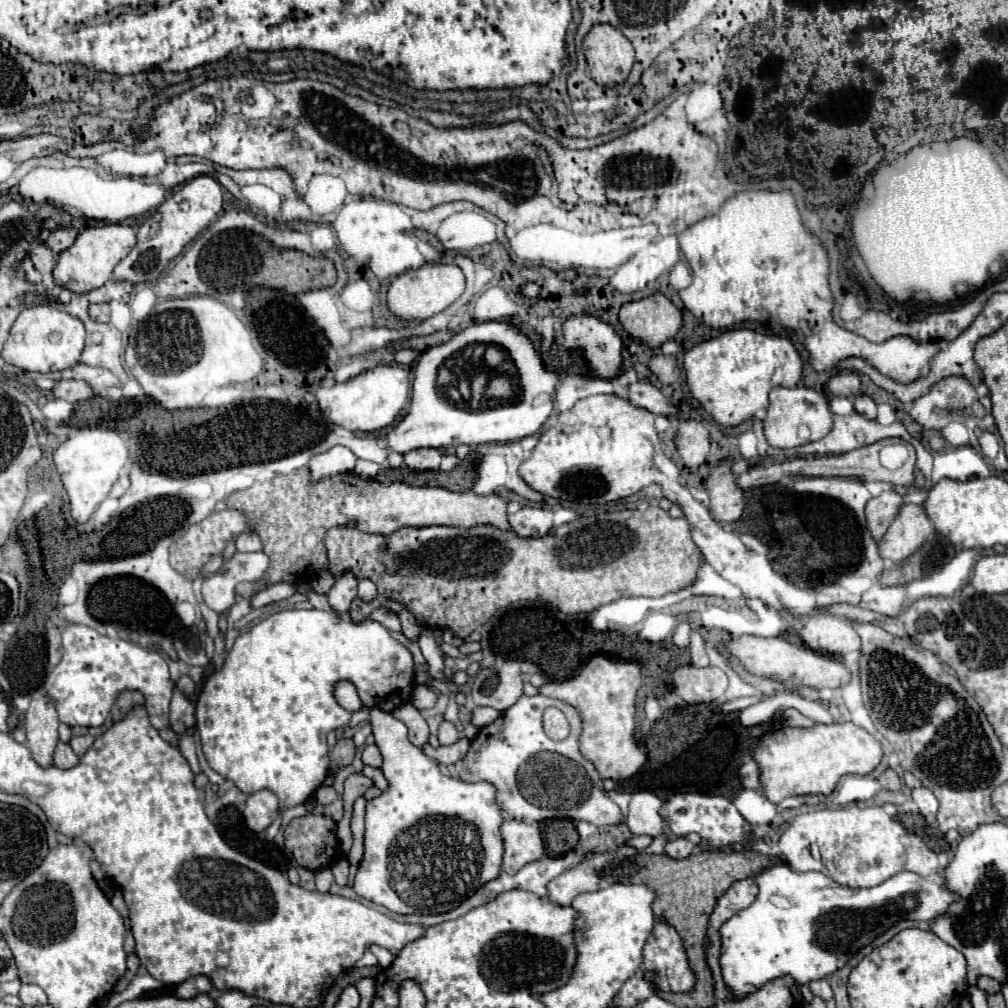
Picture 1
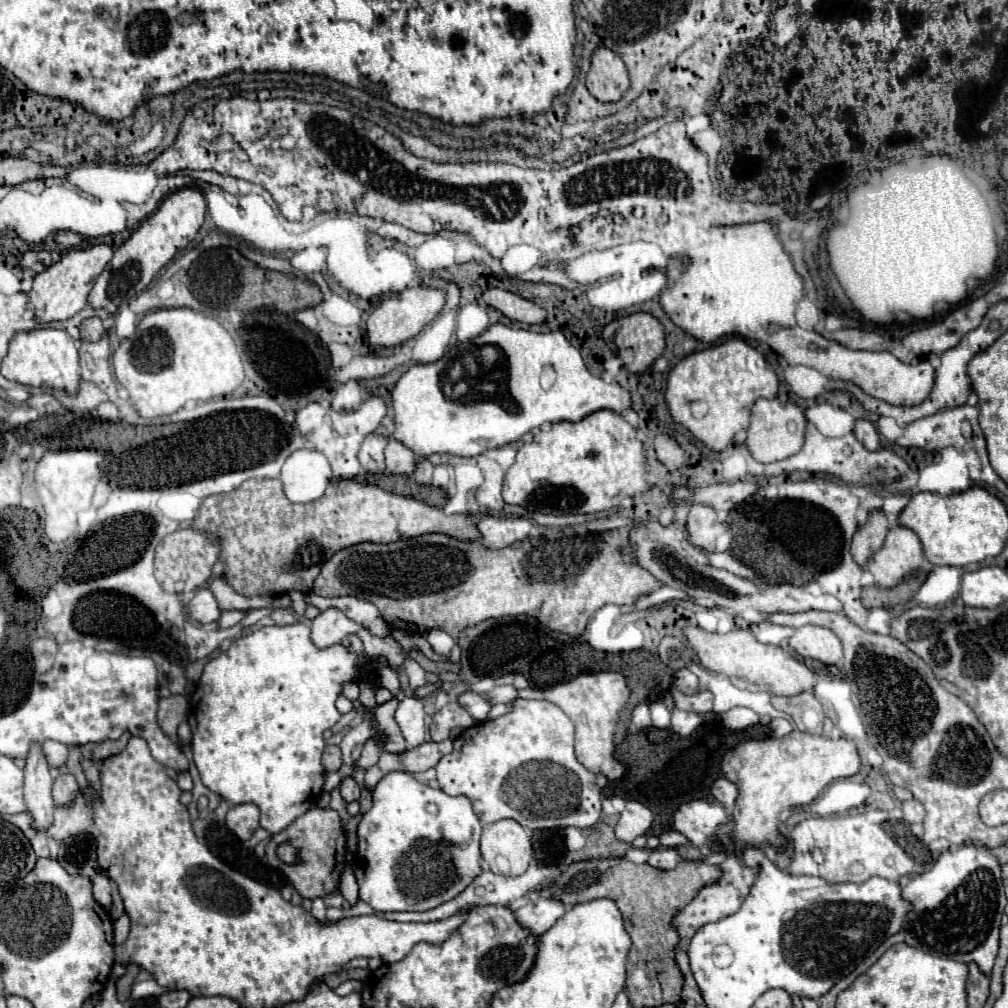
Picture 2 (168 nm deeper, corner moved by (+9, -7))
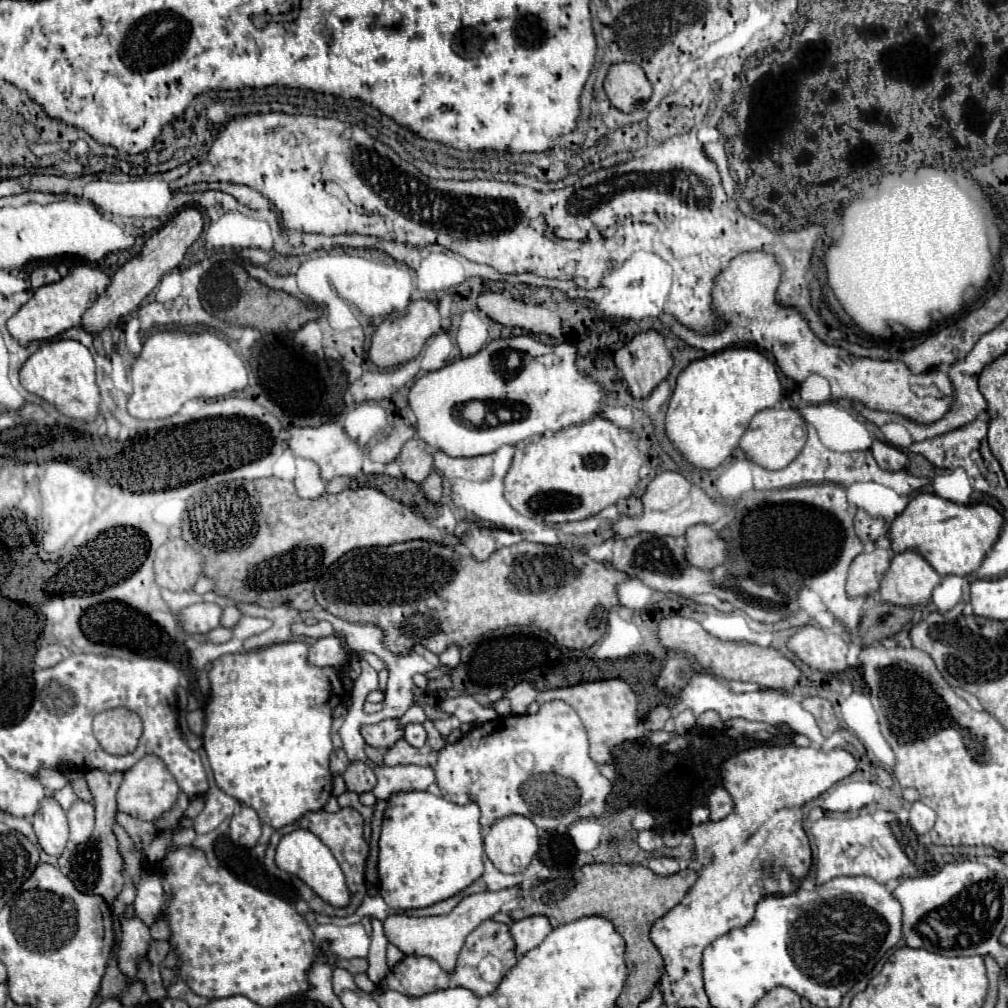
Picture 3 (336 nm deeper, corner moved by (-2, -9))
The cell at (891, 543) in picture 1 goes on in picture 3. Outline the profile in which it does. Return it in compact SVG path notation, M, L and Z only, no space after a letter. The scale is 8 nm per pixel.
M905 551L891 559L879 597L901 607L923 607L939 581L941 575L917 551Z

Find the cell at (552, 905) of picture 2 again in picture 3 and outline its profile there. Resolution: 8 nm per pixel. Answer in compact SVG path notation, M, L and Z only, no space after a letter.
M533 915L533 917L527 917L527 919L521 919L521 921L515 921L509 931L511 931L511 937L515 939L515 953L521 957L525 955L527 951L531 951L533 947L537 947L545 937L547 933L551 931L551 923L547 917L541 917L541 915Z

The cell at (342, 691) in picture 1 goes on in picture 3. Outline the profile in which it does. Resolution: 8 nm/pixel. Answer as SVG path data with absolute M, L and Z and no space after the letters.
M427 791L393 795L379 837L379 893L393 909L419 909L439 903L483 873L483 835L479 807L455 805Z

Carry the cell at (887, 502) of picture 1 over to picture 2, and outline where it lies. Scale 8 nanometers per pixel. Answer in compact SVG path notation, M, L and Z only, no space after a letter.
M872 511L868 515L866 523L854 533L854 539L852 539L852 555L858 565L866 565L868 557L882 547L888 527L890 523L884 511Z

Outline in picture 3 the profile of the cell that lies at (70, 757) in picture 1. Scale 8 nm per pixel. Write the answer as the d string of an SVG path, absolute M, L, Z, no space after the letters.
M77 801L69 813L69 841L75 845L87 843L87 839L91 839L91 833L95 829L95 809L91 803L85 801Z

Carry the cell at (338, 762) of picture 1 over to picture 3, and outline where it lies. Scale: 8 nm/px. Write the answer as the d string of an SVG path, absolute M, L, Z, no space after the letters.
M335 749L335 751L331 753L331 763L329 763L331 773L333 773L333 775L343 775L343 771L347 769L347 765L349 765L349 759L347 759L345 751L343 751L343 749Z

